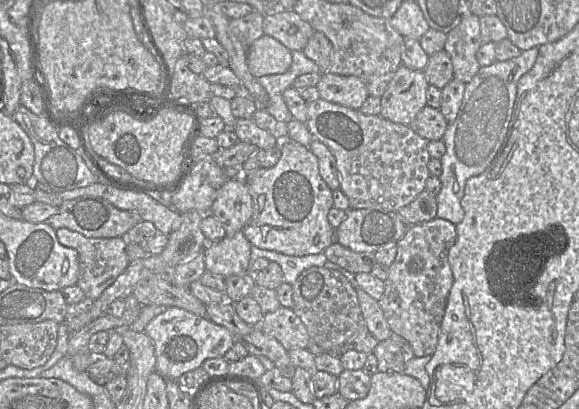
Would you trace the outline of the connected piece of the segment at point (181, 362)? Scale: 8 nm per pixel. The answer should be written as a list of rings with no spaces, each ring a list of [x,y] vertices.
[[[179,307],[166,310],[146,325],[144,332],[152,340],[155,348],[155,369],[167,381],[177,381],[185,372],[194,371],[207,359],[224,357],[235,343],[230,331],[207,317],[200,317]]]

